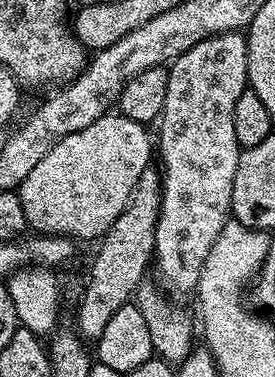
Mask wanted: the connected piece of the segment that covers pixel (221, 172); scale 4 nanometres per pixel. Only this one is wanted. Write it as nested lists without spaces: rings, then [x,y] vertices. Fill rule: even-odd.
[[[242,32],[219,33],[197,43],[192,49],[181,54],[176,61],[170,62],[167,78],[169,87],[165,91],[165,107],[157,125],[157,157],[158,160],[159,157],[163,160],[163,194],[157,219],[153,269],[154,272],[159,272],[158,284],[171,294],[196,288],[210,248],[217,242],[217,237],[221,235],[222,228],[229,220],[233,179],[237,175],[237,163],[241,152],[237,134],[233,132],[233,107],[249,87],[246,36]]]

